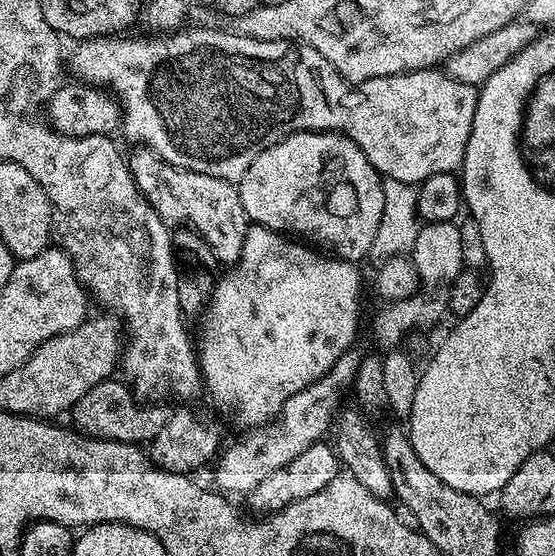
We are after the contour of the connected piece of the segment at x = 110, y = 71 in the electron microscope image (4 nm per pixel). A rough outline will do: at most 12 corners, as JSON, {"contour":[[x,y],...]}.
{"contour":[[236,30],[96,36],[78,81],[169,164],[237,182],[296,132],[384,179],[465,160],[478,89],[352,85]]}

